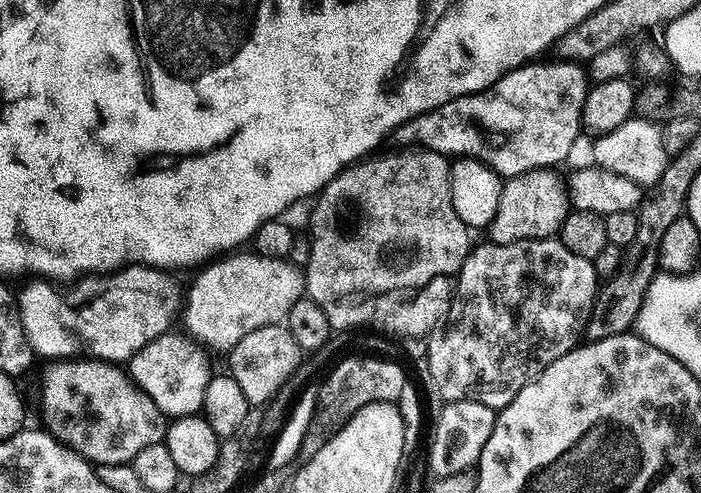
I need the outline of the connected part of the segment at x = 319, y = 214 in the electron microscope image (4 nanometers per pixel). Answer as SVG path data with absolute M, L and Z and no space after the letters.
M419 146L411 150L392 151L396 152L390 153L389 156L376 154L345 168L315 197L316 205L312 208L312 232L310 231L312 249L306 265L306 296L307 299L318 302L318 306L322 306L333 330L360 328L363 324L373 324L374 327L385 328L396 336L424 338L447 317L448 307L452 305L450 281L459 273L470 251L470 229L462 222L462 218L458 218L458 210L454 210L454 202L450 198L449 157Z

